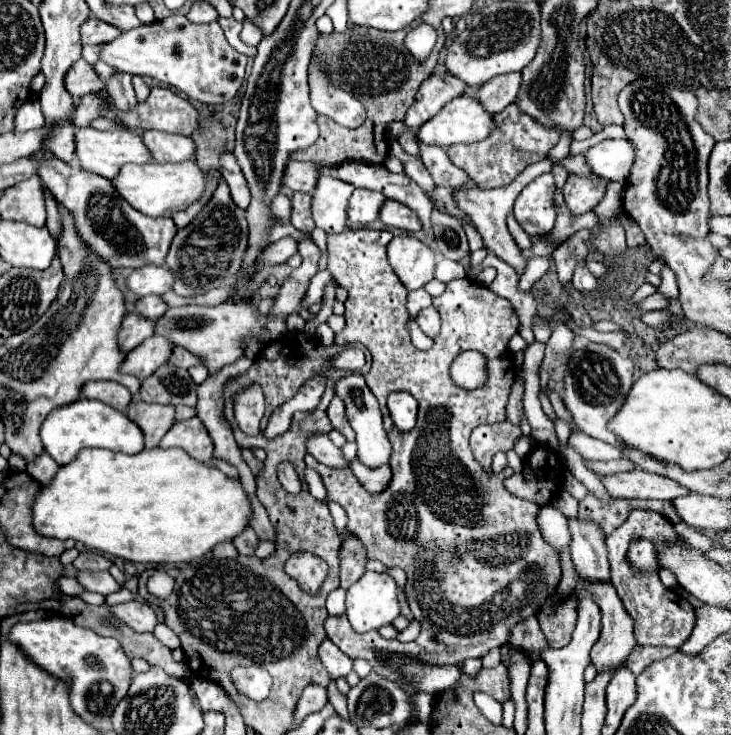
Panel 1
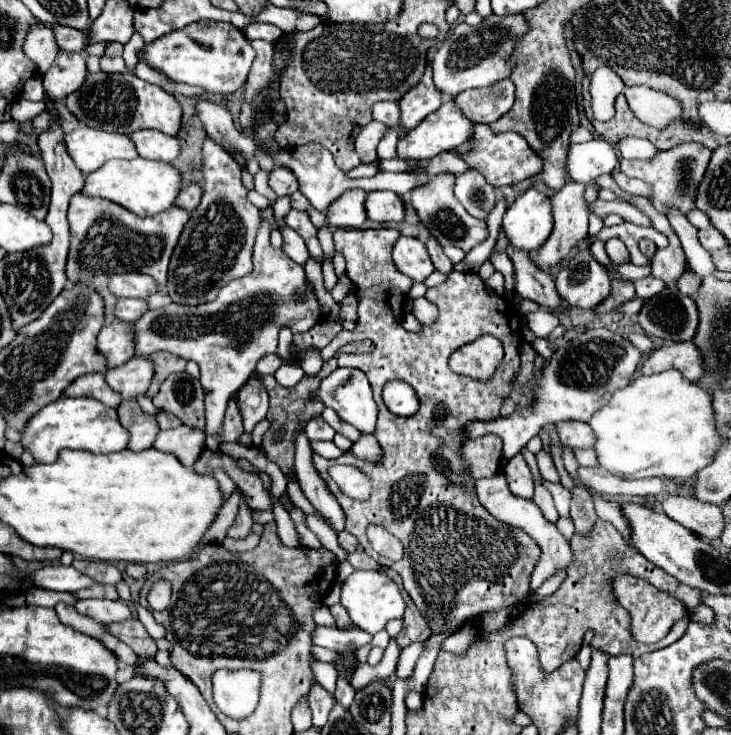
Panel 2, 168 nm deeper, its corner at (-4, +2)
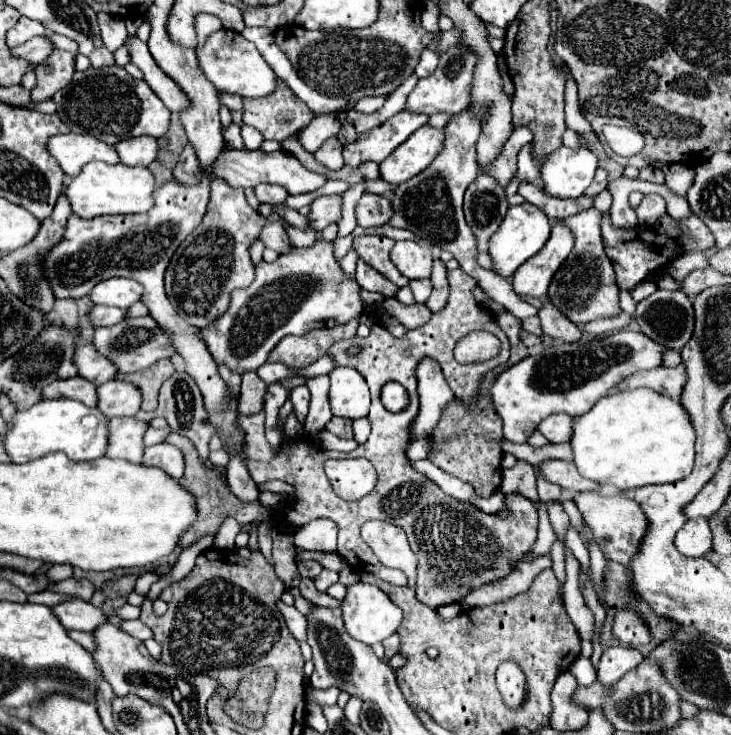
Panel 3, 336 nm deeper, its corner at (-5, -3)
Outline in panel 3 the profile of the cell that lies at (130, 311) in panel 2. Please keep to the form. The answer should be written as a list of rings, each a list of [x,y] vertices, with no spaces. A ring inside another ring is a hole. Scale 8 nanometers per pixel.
[[[91,306],[87,318],[93,326],[113,326],[125,318],[125,310],[113,306]]]

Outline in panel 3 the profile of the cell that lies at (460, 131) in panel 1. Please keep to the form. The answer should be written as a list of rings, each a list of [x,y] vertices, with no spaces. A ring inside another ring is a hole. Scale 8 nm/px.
[[[429,124],[421,126],[383,160],[379,166],[381,178],[395,186],[413,178],[431,164],[435,154],[439,154],[439,146],[443,146],[443,130]]]

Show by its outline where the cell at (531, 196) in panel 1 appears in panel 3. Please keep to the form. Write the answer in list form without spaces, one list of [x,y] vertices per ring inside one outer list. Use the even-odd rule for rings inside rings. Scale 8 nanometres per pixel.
[[[523,202],[519,206],[511,206],[501,222],[501,226],[497,228],[497,232],[491,236],[489,240],[489,256],[493,260],[493,272],[499,276],[513,276],[513,272],[531,256],[535,256],[545,242],[549,240],[549,232],[551,232],[551,224],[549,218],[545,216],[545,212],[541,212],[537,206]]]

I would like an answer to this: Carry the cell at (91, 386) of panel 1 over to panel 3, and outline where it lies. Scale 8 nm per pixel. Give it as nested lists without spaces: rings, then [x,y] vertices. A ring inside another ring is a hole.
[[[67,378],[67,380],[55,380],[49,386],[43,388],[43,398],[73,398],[83,402],[85,406],[95,406],[95,394],[97,388],[91,386],[91,382],[83,382],[83,378]]]

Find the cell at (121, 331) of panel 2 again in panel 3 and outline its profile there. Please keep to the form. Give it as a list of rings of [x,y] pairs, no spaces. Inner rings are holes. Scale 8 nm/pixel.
[[[91,344],[77,346],[77,350],[73,354],[73,364],[77,368],[77,374],[81,378],[93,382],[95,386],[113,380],[117,374],[117,370],[111,366],[111,362],[107,362],[107,358],[103,358]]]

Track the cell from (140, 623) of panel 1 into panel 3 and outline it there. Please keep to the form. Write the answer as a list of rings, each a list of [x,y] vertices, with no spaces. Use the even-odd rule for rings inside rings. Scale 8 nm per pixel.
[[[65,600],[53,606],[53,614],[65,626],[65,630],[85,630],[93,632],[107,616],[101,608],[95,608],[91,602],[83,600]]]

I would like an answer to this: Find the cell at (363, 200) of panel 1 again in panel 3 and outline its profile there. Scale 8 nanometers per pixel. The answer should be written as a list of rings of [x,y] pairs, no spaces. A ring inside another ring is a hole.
[[[319,196],[311,202],[311,210],[307,214],[309,226],[315,232],[321,232],[329,222],[339,222],[341,218],[341,196]]]

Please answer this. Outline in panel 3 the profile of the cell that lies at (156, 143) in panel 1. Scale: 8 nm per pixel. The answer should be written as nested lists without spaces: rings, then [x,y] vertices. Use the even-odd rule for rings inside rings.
[[[139,136],[139,138],[127,138],[123,142],[117,142],[113,146],[119,154],[121,164],[127,166],[149,166],[157,158],[157,140]]]

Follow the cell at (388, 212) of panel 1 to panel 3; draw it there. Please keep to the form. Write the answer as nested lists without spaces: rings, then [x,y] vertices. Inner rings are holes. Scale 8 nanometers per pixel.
[[[365,192],[355,208],[355,214],[357,214],[357,224],[363,228],[383,226],[387,218],[391,218],[391,202],[385,200],[383,196]]]

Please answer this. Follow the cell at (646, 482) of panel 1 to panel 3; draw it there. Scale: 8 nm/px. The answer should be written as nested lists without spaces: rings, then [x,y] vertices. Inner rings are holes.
[[[545,460],[539,464],[539,474],[551,482],[557,484],[565,490],[571,492],[579,492],[579,490],[597,490],[595,482],[587,482],[587,478],[583,478],[577,470],[573,462],[565,462],[565,460]]]

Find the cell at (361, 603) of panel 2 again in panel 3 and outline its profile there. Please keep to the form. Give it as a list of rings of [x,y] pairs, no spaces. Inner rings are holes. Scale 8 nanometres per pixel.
[[[357,582],[347,588],[347,596],[345,596],[341,608],[343,608],[343,622],[345,622],[347,634],[369,646],[395,634],[401,624],[401,616],[403,616],[399,606],[395,606],[383,590],[379,590],[373,584],[363,584],[363,582]]]

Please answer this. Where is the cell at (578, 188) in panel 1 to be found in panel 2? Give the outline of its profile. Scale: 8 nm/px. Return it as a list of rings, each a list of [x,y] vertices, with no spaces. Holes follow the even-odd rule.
[[[566,183],[562,191],[558,191],[554,197],[552,197],[552,213],[554,213],[554,231],[552,235],[548,237],[546,245],[542,245],[542,249],[538,251],[538,255],[534,255],[534,263],[542,269],[550,269],[554,267],[558,261],[562,261],[568,251],[580,243],[586,233],[588,233],[588,203],[584,199],[584,191],[586,191],[588,185],[582,185],[582,183]]]

